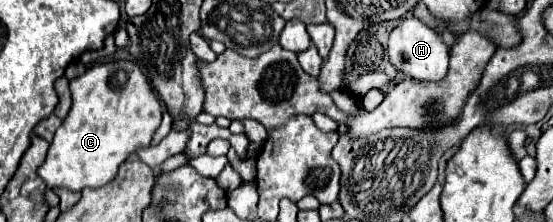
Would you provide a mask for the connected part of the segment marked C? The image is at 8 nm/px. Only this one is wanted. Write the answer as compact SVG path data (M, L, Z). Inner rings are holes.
M107 62L89 68L83 76L69 82L73 94L73 106L57 128L55 138L49 146L45 162L37 168L37 176L47 188L67 188L79 192L83 188L99 188L111 182L117 174L119 164L135 152L139 146L149 146L153 132L161 124L161 102L157 100L147 76L133 62Z

